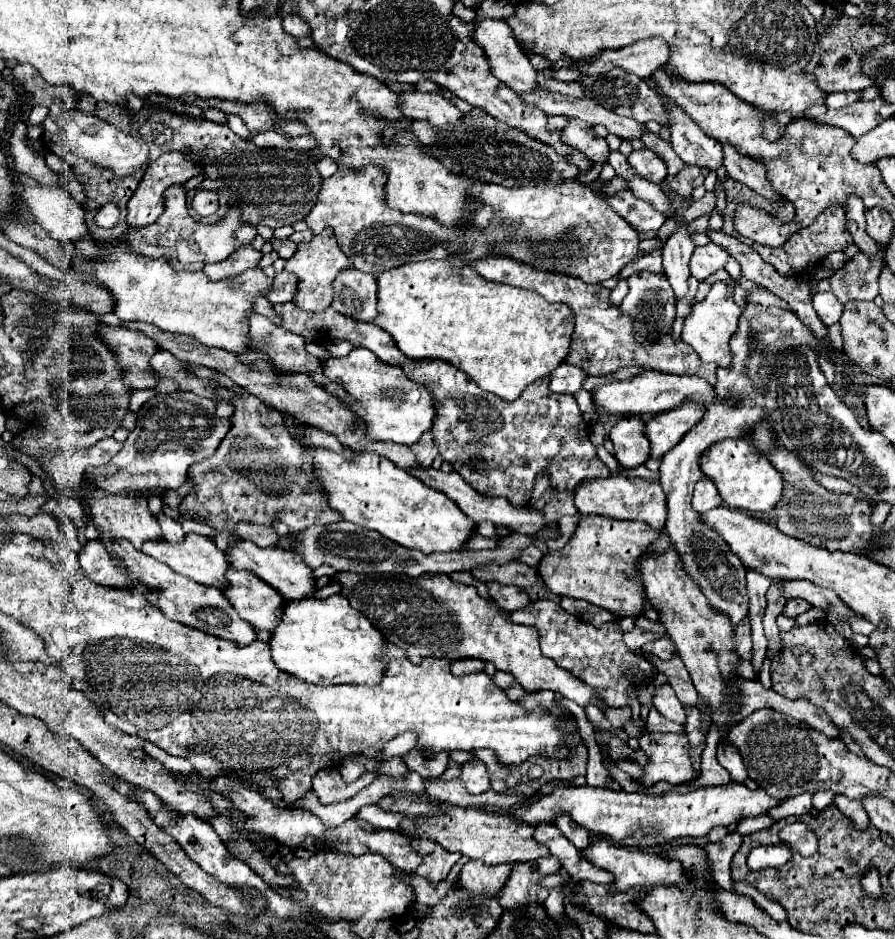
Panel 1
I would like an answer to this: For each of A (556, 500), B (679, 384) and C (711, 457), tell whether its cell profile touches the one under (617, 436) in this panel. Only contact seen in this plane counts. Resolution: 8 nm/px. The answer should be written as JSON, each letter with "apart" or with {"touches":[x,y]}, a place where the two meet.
{"A":"apart","B":{"touches":[627,416]},"C":"apart"}

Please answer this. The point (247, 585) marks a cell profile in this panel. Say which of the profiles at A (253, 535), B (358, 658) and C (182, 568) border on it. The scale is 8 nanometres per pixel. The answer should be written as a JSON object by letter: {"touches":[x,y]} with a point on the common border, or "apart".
{"A":"apart","B":{"touches":[279,616]},"C":{"touches":[226,578]}}

